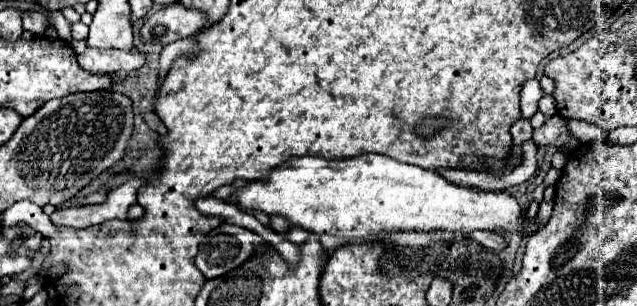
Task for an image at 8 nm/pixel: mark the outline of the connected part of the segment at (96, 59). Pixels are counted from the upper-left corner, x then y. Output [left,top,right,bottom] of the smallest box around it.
[79,49,145,75]

